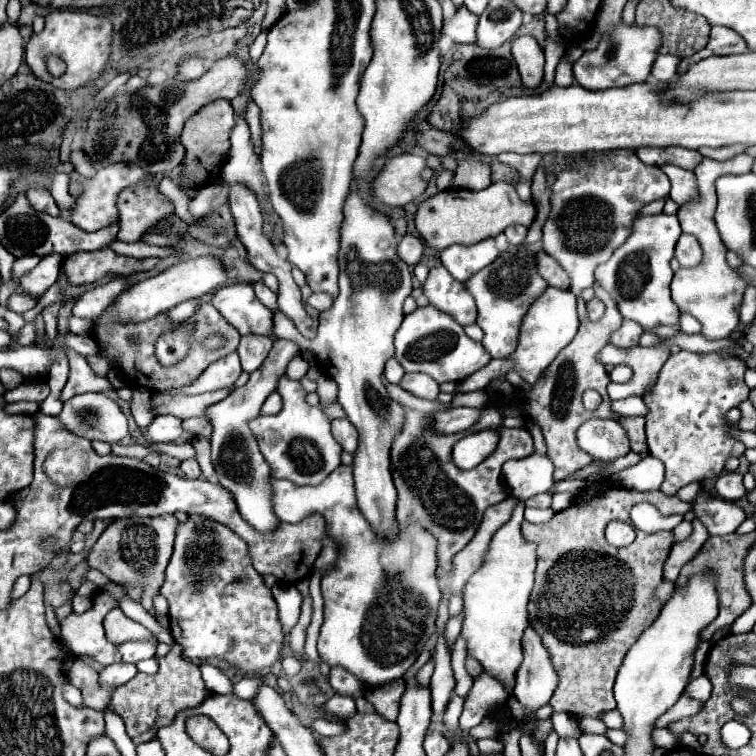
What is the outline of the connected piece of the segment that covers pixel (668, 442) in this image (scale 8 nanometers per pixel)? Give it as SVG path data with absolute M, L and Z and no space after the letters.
M679 351L671 355L665 365L661 367L655 383L651 389L645 391L643 401L647 405L647 415L645 415L645 431L647 431L647 445L649 453L657 459L663 461L665 473L663 483L661 483L661 493L665 495L675 495L681 487L693 481L703 481L709 477L721 475L725 469L727 459L731 457L741 457L745 451L745 445L741 441L729 437L729 429L737 427L735 423L729 423L725 419L725 413L733 407L739 407L741 401L749 397L749 387L743 381L747 365L743 365L741 359L729 357L723 353L711 353L711 355L699 355L699 353L689 353L689 351Z

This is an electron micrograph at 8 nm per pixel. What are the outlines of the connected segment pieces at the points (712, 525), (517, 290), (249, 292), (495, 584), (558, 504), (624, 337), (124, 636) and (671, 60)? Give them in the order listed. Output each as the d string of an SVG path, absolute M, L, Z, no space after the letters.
M699 493L695 497L695 515L703 521L709 535L729 535L745 521L745 511L733 503L719 497L705 497Z
M525 245L513 247L513 251L505 251L491 265L475 273L465 285L477 303L477 325L483 329L483 347L495 359L505 359L517 349L519 327L529 309L529 305L545 293L549 287L547 281L537 273L535 253Z
M235 283L215 291L211 301L215 309L239 331L239 333L261 333L271 335L273 313L259 303L253 285Z
M517 503L511 519L499 527L493 535L489 549L485 551L483 565L469 577L463 589L465 619L461 635L467 639L467 653L475 657L483 669L501 681L503 687L513 689L515 671L521 665L521 635L529 625L527 603L533 589L535 573L535 543L529 543L521 535L525 505Z
M568 492L556 493L553 495L551 508L559 512L569 507L573 501L574 496Z
M623 321L623 325L611 335L611 345L623 347L623 349L635 347L639 337L641 337L641 333L643 333L641 325L637 325L635 321Z
M111 609L103 621L105 625L105 633L109 641L135 641L135 639L149 639L151 631L145 629L143 625L135 623L133 619L129 619L121 609Z
M659 55L653 63L653 71L651 71L651 79L667 83L671 81L671 77L677 73L677 65L681 59L673 57L673 55Z

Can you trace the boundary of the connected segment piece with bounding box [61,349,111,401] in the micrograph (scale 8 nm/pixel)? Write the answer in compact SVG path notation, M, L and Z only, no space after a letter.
M67 349L67 353L69 353L71 373L69 373L67 385L63 387L61 401L67 401L73 395L81 395L81 393L89 393L89 391L107 391L107 389L111 389L111 383L107 381L107 377L99 377L89 367L85 357L75 353L73 349Z

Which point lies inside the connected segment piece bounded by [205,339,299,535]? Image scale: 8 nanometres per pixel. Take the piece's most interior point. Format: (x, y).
(242, 471)

